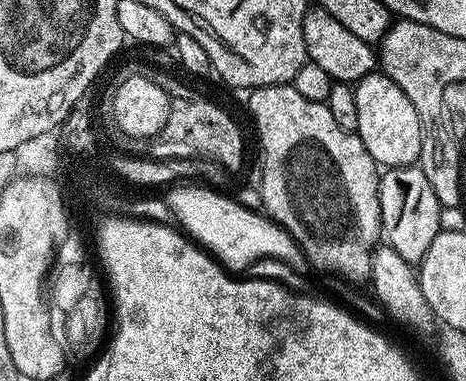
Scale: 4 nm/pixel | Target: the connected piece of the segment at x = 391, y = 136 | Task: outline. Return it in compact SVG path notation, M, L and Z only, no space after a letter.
M383 72L367 74L355 83L358 100L358 128L362 144L366 144L366 152L376 161L380 168L397 168L414 166L419 163L422 136L424 131L418 120L418 112L414 112L414 104L406 100L406 92L394 84Z

